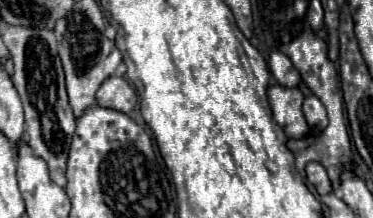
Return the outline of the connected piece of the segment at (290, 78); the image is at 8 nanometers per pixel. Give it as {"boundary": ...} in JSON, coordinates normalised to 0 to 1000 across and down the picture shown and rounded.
{"boundary":[[[743,229],[727,239],[721,321],[753,394],[802,394],[802,376],[807,376],[791,303],[780,294],[780,275],[759,239],[743,239]]]}

